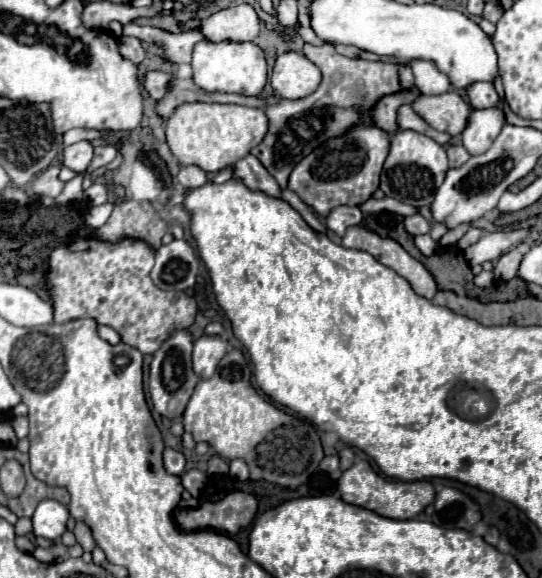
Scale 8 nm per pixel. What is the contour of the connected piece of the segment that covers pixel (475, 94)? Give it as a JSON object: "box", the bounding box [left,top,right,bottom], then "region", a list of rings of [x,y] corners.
{"box":[466,81,498,109],"region":[[[474,81],[474,85],[466,87],[466,95],[468,95],[468,103],[474,109],[498,105],[498,93],[494,91],[494,85],[490,81]]]}

